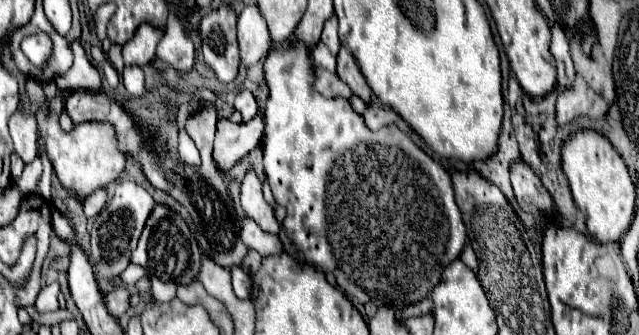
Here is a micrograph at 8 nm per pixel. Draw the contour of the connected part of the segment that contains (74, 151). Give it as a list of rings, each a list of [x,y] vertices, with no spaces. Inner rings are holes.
[[[86,121],[72,127],[72,131],[38,131],[38,137],[44,141],[46,155],[52,163],[52,169],[56,177],[60,179],[64,189],[70,189],[78,195],[78,201],[82,203],[88,195],[92,195],[96,189],[112,183],[118,179],[118,175],[124,171],[126,155],[116,149],[114,139],[114,127],[110,123],[100,121]]]

